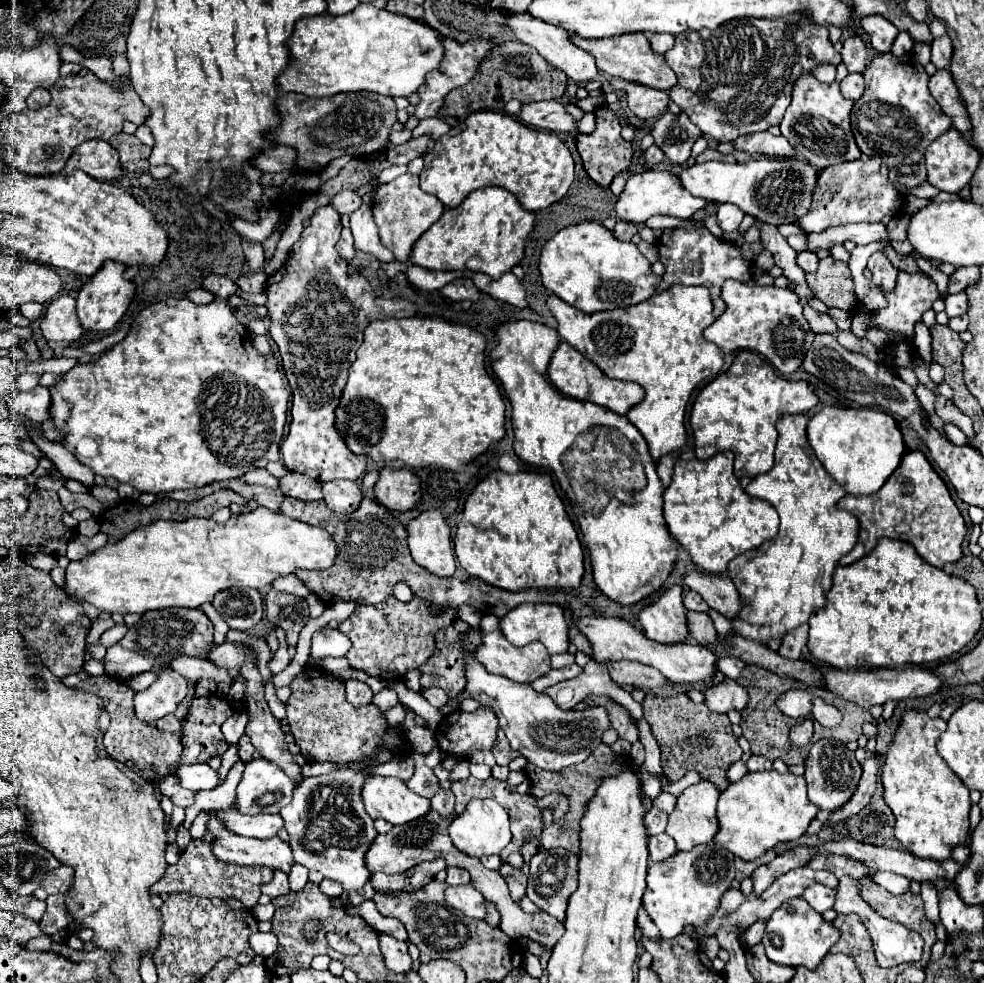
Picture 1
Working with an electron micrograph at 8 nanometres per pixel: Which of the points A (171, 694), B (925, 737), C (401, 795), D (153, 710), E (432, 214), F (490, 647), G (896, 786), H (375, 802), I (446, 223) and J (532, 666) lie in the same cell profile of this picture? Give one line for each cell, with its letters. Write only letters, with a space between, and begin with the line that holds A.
A D
B G
C H
E
F J
I

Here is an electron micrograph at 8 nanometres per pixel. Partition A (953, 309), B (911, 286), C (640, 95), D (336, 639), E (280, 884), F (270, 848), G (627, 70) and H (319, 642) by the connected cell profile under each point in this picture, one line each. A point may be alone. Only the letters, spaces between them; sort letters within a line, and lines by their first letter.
A
B
C
D H
E
F
G

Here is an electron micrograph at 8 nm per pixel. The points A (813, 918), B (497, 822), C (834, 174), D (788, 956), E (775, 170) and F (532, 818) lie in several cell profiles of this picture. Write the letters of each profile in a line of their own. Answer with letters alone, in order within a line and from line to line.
A D
B
C
E
F

